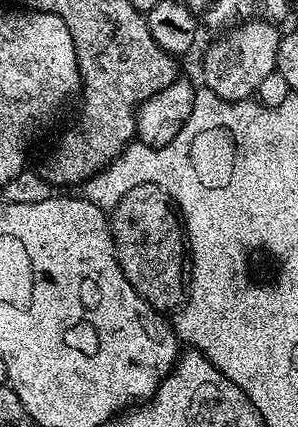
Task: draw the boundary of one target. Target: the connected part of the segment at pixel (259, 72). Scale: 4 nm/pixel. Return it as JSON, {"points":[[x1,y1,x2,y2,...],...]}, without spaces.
{"points":[[249,20,225,33,204,54,204,82,227,102,247,102,268,77,276,74,276,57,280,47,281,31,273,23]]}

